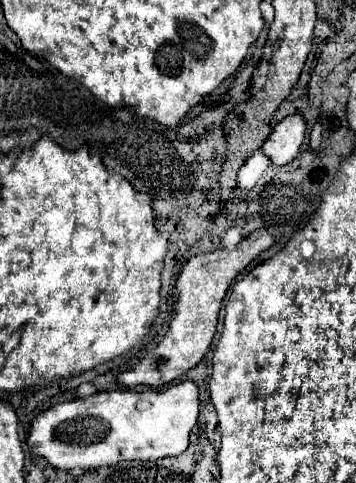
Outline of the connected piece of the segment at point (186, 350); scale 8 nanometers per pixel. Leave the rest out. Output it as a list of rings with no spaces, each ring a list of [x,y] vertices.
[[[254,231],[250,233],[238,247],[234,249],[216,249],[210,253],[202,253],[192,257],[180,271],[176,281],[178,291],[178,311],[170,323],[170,329],[160,345],[156,345],[134,369],[124,371],[118,375],[118,381],[126,387],[146,385],[146,387],[162,387],[180,375],[184,375],[188,369],[196,367],[204,355],[208,353],[212,345],[212,337],[216,333],[218,325],[218,313],[222,307],[222,299],[232,285],[232,281],[238,277],[240,271],[244,271],[262,251],[274,245],[274,237],[266,231]]]

